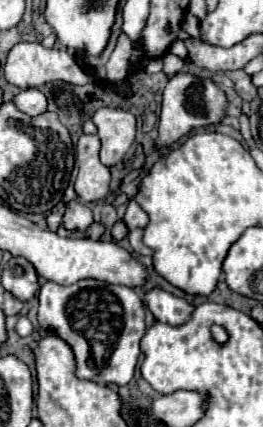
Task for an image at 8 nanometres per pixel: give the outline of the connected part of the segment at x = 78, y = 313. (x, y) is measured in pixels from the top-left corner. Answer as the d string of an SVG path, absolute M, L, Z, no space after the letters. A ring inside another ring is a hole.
M82 279L66 287L48 281L42 285L38 299L40 329L58 335L72 347L78 379L116 385L130 383L140 355L140 339L146 331L146 309L134 289L114 287L96 279Z

